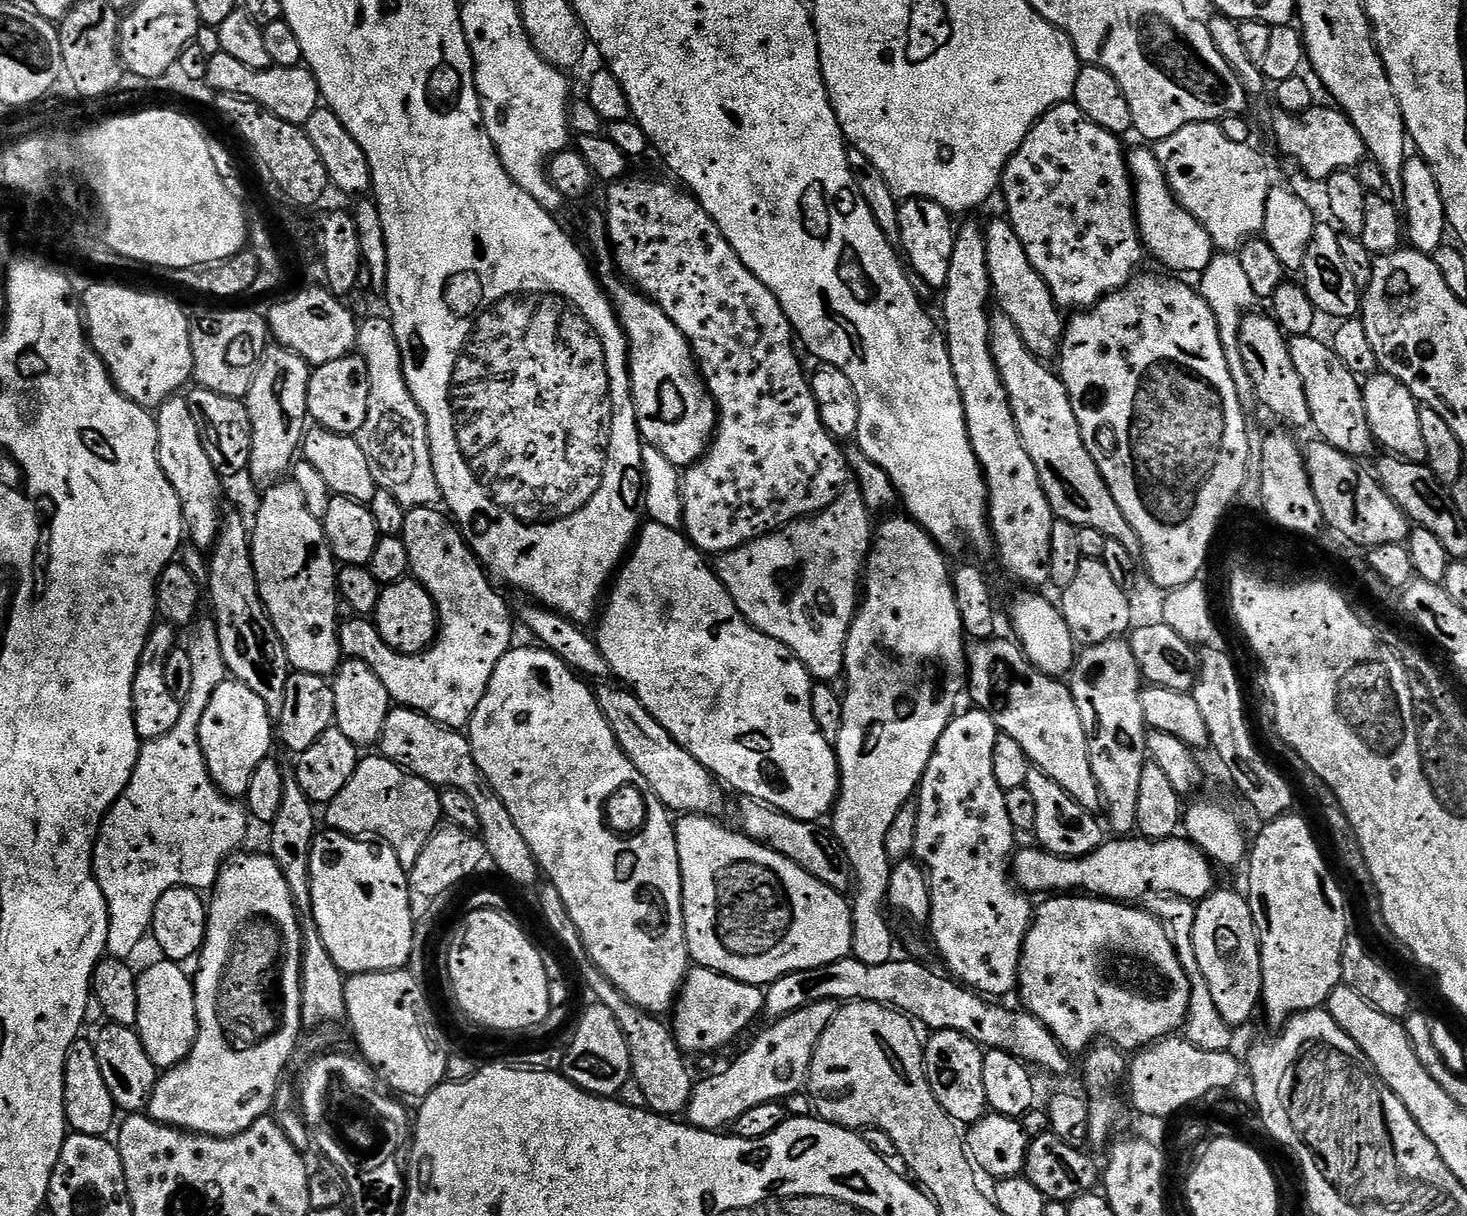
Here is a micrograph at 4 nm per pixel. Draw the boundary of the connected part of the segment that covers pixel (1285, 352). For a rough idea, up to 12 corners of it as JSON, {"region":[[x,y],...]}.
{"region":[[1245,315],[1241,352],[1255,399],[1307,429],[1312,415],[1286,333]]}

